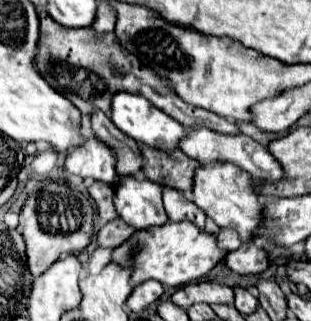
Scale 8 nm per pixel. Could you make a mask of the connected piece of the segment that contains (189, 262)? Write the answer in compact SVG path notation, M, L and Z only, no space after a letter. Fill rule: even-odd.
M179 221L155 229L137 231L131 239L127 239L113 251L113 261L133 267L131 279L135 285L157 279L167 287L181 287L189 281L205 277L225 255L227 251L217 245L217 233L207 233L191 221Z

